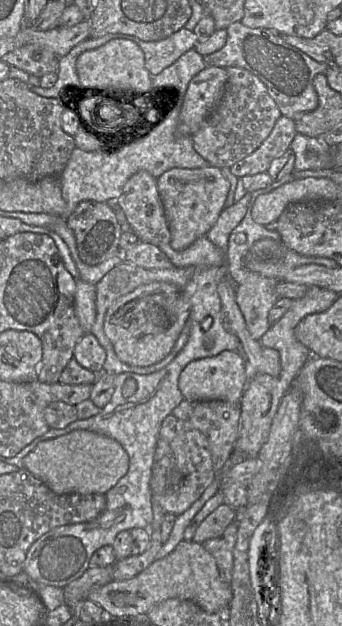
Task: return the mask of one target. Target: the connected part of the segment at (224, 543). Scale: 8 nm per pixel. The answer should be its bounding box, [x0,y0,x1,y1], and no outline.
[202,520,238,584]

